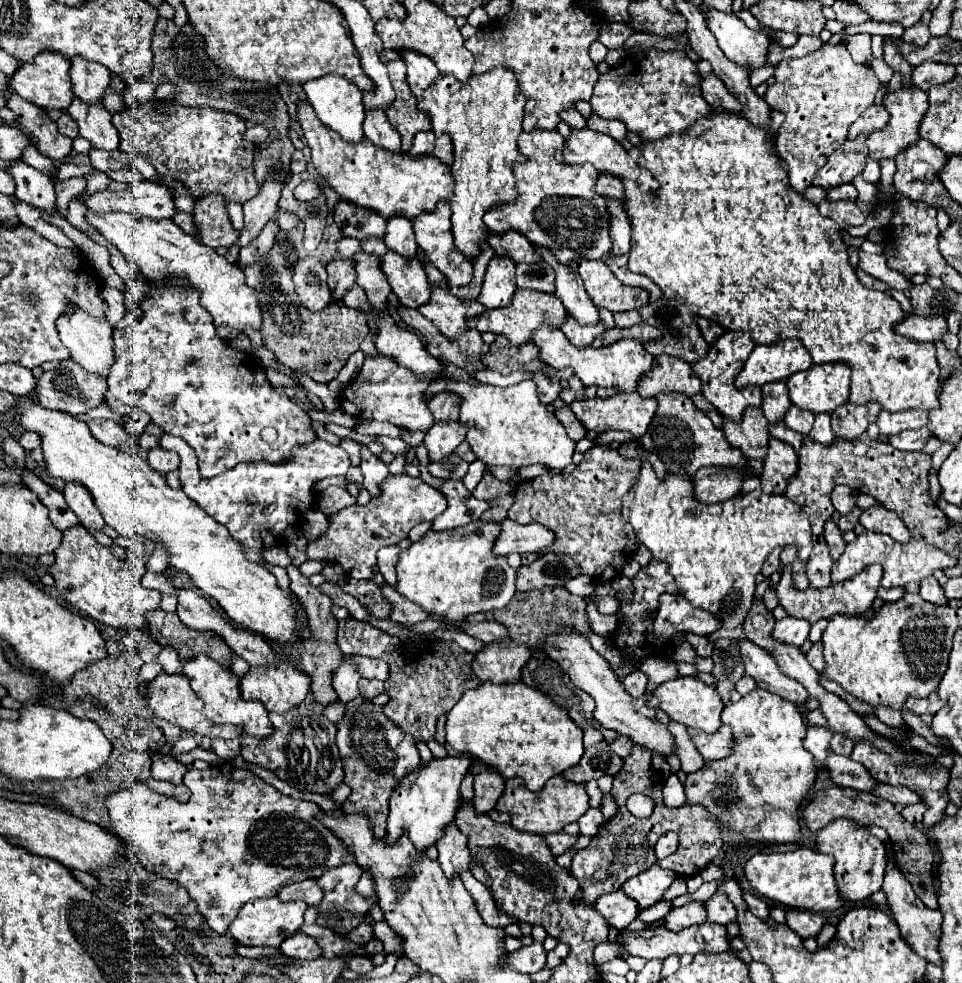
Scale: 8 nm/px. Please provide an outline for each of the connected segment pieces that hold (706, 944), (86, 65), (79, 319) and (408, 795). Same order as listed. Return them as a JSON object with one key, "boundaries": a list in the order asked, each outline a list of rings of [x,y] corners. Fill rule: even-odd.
{"boundaries":[[[[706,921],[702,925],[694,925],[694,927],[686,927],[680,933],[674,933],[666,927],[656,927],[656,929],[644,929],[644,931],[622,931],[618,935],[616,941],[624,943],[624,955],[638,955],[648,959],[660,959],[664,961],[670,955],[696,955],[696,953],[720,953],[724,951],[724,925]]],[[[76,57],[70,67],[70,79],[74,87],[74,95],[88,103],[96,105],[102,101],[106,89],[110,87],[110,73],[102,65],[96,65],[94,61],[84,61],[84,57]]],[[[68,309],[68,313],[60,315],[56,321],[60,339],[64,343],[64,347],[70,351],[70,359],[74,359],[78,365],[82,365],[88,373],[94,373],[98,377],[108,377],[110,367],[116,361],[114,355],[114,341],[112,341],[112,327],[108,325],[106,319],[96,319],[90,317],[88,313],[84,313],[82,309]]],[[[446,757],[432,759],[428,765],[420,765],[418,771],[404,777],[404,781],[394,789],[390,797],[390,815],[388,815],[388,845],[394,845],[404,833],[414,841],[416,851],[426,853],[428,847],[436,845],[444,837],[446,827],[454,823],[456,811],[460,809],[460,783],[470,767],[468,757]]]]}

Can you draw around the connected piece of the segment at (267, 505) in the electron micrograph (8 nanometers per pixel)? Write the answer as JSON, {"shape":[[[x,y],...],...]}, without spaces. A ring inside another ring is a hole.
{"shape":[[[162,433],[160,447],[178,453],[182,491],[220,525],[226,525],[232,539],[242,547],[246,559],[252,563],[260,563],[264,553],[272,549],[280,537],[284,537],[286,529],[302,521],[302,515],[316,503],[314,485],[318,481],[324,477],[346,475],[350,467],[350,459],[340,445],[330,445],[324,439],[316,439],[308,447],[294,449],[294,459],[288,463],[240,463],[218,477],[202,479],[198,473],[196,455],[184,439]]]}

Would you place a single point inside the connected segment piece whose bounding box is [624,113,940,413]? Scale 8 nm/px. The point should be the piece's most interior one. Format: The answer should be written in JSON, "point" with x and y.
{"point":[725,233]}

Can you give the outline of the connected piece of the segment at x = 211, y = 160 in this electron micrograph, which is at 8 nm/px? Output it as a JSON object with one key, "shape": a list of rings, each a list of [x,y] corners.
{"shape":[[[152,101],[134,109],[124,109],[112,117],[120,135],[120,149],[130,157],[146,157],[162,175],[180,181],[194,199],[218,193],[226,205],[244,205],[258,193],[252,157],[254,143],[244,141],[246,121],[232,113],[208,107],[184,107],[168,101]]]}

